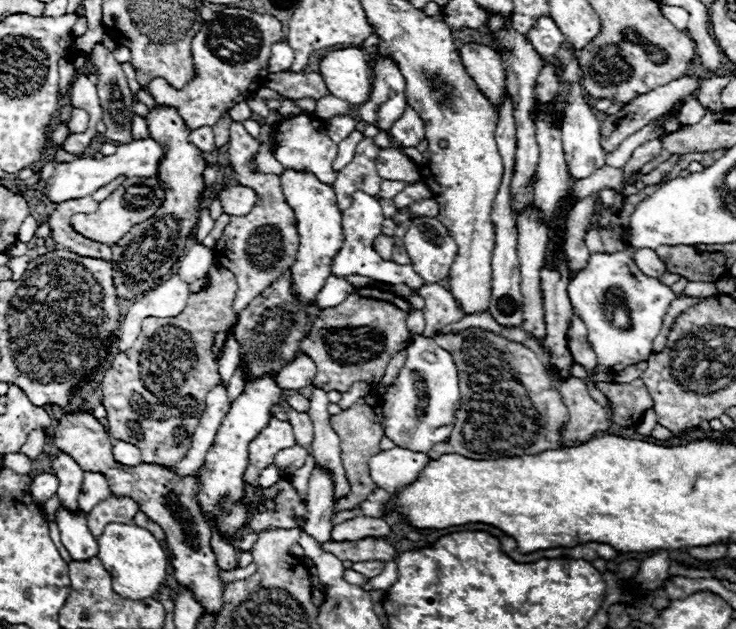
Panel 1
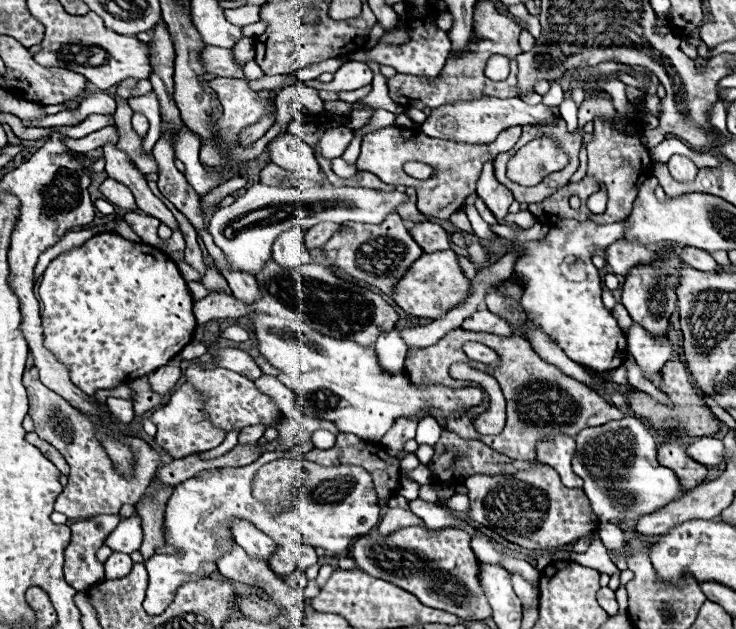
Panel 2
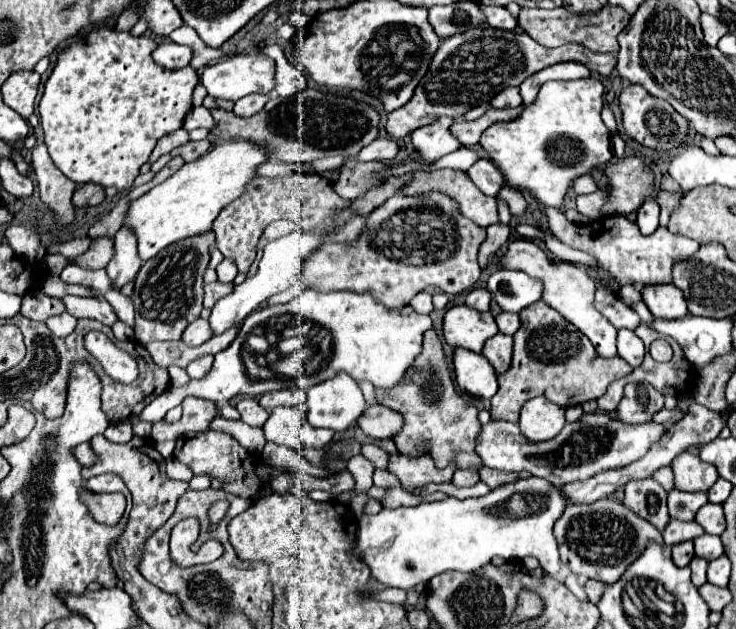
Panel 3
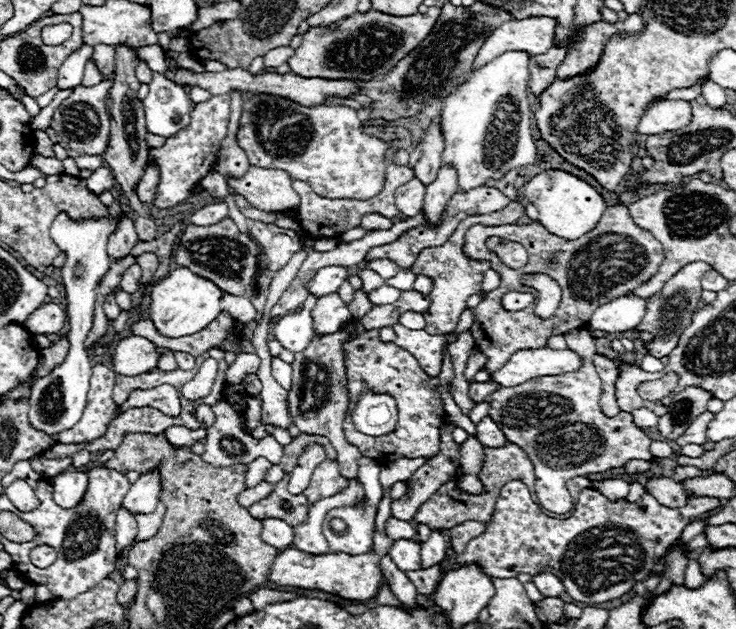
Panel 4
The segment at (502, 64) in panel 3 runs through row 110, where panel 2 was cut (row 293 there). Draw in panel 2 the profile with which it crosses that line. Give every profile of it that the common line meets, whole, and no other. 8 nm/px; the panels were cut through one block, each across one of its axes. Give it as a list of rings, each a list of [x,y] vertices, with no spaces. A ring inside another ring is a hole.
[[[452,250],[432,252],[420,256],[404,274],[404,280],[400,280],[394,288],[394,302],[412,316],[420,318],[440,318],[450,308],[460,304],[468,296],[470,280],[464,276],[464,272],[458,266],[458,256]]]

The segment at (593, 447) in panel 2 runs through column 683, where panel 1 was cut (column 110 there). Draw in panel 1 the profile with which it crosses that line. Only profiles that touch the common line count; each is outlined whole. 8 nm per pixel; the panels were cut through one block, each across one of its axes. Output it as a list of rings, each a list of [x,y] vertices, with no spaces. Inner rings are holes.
[[[84,472],[84,480],[82,480],[82,486],[80,486],[80,496],[78,496],[78,508],[80,512],[84,514],[90,514],[92,508],[110,498],[112,492],[110,492],[110,486],[104,478],[104,474],[100,472]]]

